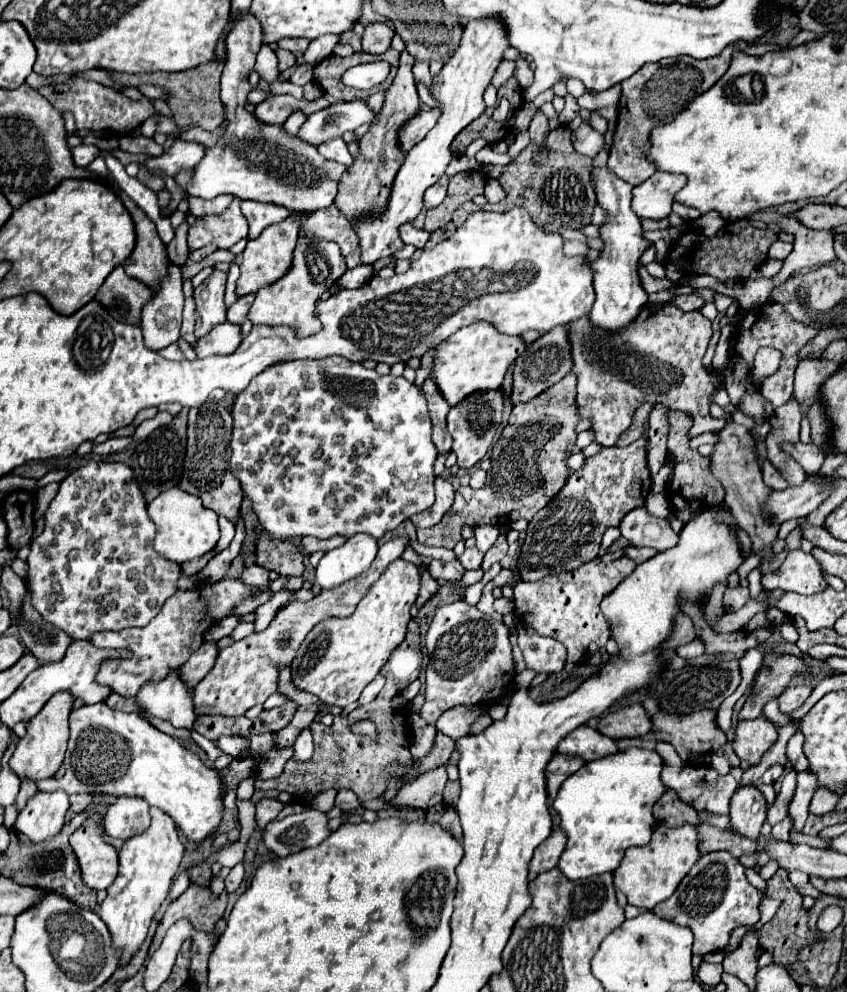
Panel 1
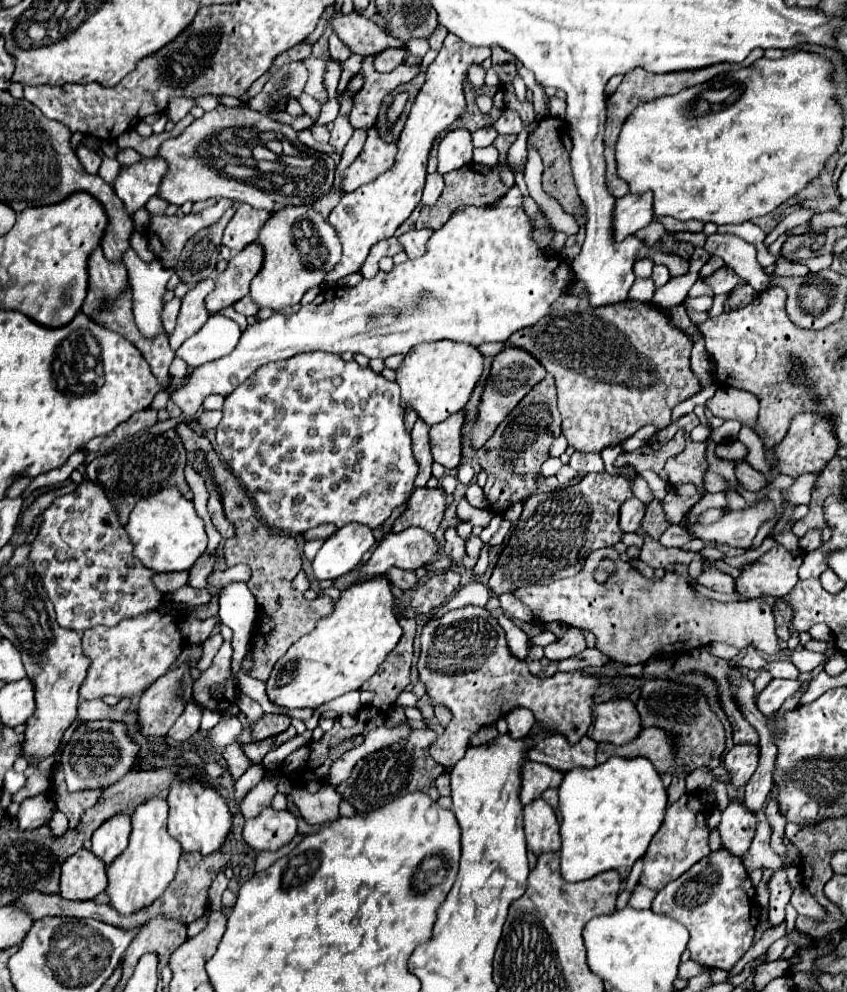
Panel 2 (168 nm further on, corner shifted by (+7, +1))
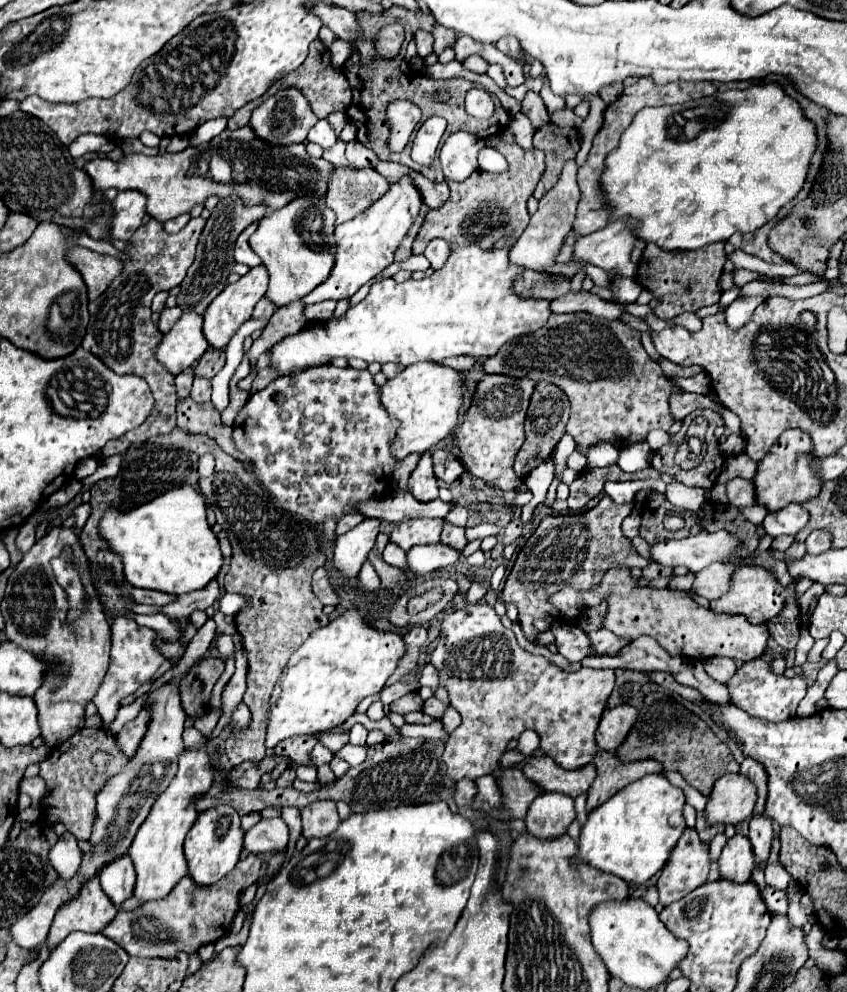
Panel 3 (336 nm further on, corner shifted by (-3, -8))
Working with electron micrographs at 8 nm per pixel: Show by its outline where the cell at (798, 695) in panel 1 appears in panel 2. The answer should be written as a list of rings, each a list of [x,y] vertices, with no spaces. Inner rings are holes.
[[[773,679],[755,699],[757,707],[765,715],[773,715],[789,697],[793,697],[801,689],[801,681],[797,679]]]

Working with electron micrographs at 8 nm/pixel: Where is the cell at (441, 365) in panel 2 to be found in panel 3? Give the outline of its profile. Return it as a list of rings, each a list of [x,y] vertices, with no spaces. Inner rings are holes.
[[[417,362],[407,366],[395,378],[389,378],[379,388],[379,402],[391,418],[399,422],[397,436],[391,442],[391,454],[395,454],[395,460],[403,460],[413,452],[423,454],[455,430],[465,384],[465,376],[453,368],[439,366],[435,362]]]

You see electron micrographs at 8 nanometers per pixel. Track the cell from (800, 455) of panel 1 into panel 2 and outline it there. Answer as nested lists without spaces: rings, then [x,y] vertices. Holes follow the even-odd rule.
[[[719,387],[717,395],[714,395],[706,407],[715,417],[723,417],[723,419],[737,419],[747,427],[755,427],[757,425],[757,413],[759,413],[759,399],[749,393],[749,391],[741,391],[741,389],[733,389],[733,387]]]

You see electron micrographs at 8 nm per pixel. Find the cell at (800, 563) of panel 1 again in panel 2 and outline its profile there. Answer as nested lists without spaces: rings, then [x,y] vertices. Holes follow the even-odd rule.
[[[773,547],[753,561],[749,569],[741,571],[741,577],[735,581],[735,589],[743,599],[757,599],[761,595],[783,597],[797,585],[801,563],[801,555],[795,557],[785,547]]]

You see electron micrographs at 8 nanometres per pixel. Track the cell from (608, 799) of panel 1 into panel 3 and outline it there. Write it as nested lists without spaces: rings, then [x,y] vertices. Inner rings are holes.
[[[647,774],[589,814],[579,838],[579,858],[625,882],[645,884],[665,866],[669,852],[683,834],[683,826],[673,828],[669,824],[669,816],[681,812],[683,806],[685,794],[681,788],[673,786],[661,774]]]

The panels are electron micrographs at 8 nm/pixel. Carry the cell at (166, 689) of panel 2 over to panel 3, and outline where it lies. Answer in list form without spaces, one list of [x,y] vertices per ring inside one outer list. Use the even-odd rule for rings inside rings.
[[[141,710],[135,720],[127,722],[123,726],[123,730],[119,734],[115,734],[117,746],[119,746],[119,750],[121,750],[121,754],[125,758],[131,758],[135,754],[135,750],[137,750],[141,738],[143,738],[143,734],[145,734],[145,730],[147,730],[147,722],[149,722],[147,710]]]

